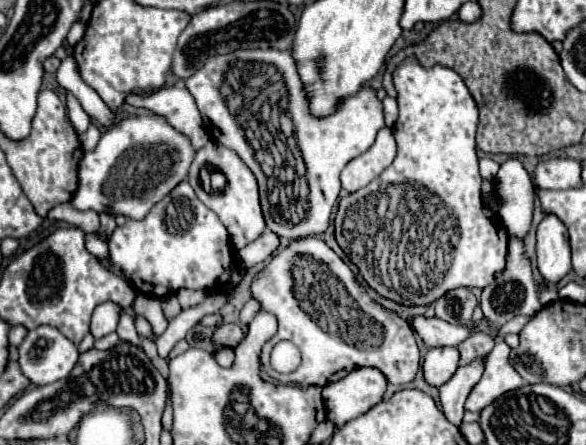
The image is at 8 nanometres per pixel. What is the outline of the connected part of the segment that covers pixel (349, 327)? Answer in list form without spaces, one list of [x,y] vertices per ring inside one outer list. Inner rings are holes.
[[[304,237],[304,239],[292,241],[286,249],[280,249],[276,255],[272,255],[268,265],[254,277],[250,289],[252,289],[252,299],[256,299],[260,303],[260,311],[268,311],[278,319],[278,331],[270,341],[264,343],[262,355],[260,355],[262,367],[272,379],[276,379],[284,385],[296,383],[296,385],[324,387],[328,383],[340,381],[352,369],[376,367],[386,375],[386,379],[390,383],[406,385],[416,375],[418,365],[420,365],[420,351],[418,351],[418,345],[414,339],[414,329],[404,319],[400,319],[396,313],[392,313],[392,311],[384,309],[382,305],[378,305],[376,301],[372,301],[366,295],[364,287],[356,281],[350,267],[322,239]],[[282,339],[288,339],[294,345],[298,345],[298,349],[302,353],[302,365],[290,375],[282,375],[268,365],[270,349]]]

